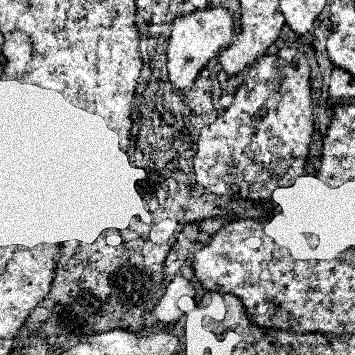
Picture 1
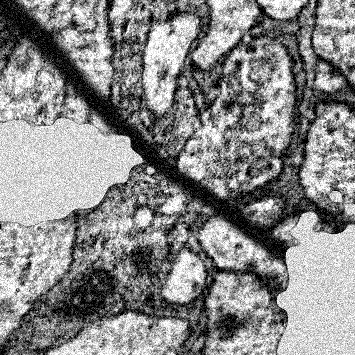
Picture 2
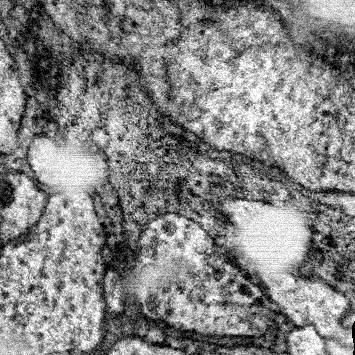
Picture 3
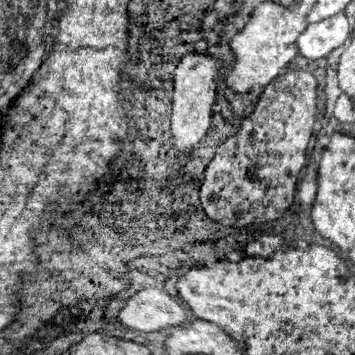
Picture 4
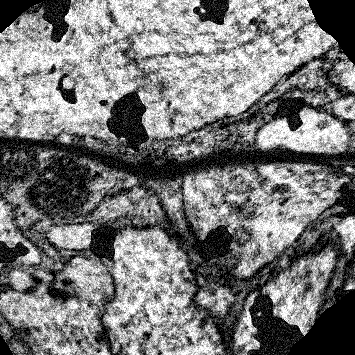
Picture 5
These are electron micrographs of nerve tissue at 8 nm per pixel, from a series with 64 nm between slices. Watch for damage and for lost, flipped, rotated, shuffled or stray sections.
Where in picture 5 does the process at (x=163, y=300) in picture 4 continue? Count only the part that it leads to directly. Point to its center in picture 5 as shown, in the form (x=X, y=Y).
(x=65, y=238)

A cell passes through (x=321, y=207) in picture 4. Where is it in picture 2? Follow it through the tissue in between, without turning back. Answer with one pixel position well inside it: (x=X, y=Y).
(x=349, y=170)

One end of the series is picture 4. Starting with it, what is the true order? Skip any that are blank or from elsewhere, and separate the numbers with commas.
4, 3, 2, 1, 5

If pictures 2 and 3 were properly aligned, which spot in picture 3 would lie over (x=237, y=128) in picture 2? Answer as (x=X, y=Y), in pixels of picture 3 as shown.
(x=195, y=277)

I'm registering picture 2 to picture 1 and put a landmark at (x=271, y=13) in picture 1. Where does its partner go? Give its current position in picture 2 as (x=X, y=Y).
(x=247, y=3)

